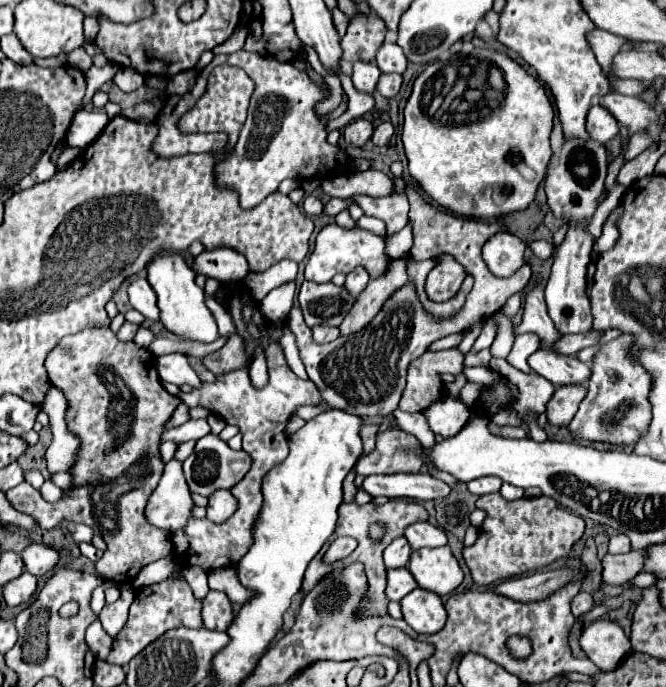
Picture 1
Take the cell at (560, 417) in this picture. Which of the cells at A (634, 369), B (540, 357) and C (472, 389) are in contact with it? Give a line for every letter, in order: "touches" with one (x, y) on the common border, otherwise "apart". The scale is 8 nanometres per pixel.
A: touches (578, 406)
B: touches (571, 384)
C: apart

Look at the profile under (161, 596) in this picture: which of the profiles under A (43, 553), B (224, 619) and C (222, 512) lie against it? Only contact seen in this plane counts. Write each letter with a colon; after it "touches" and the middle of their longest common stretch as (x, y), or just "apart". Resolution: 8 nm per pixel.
A: apart
B: touches (201, 613)
C: apart

